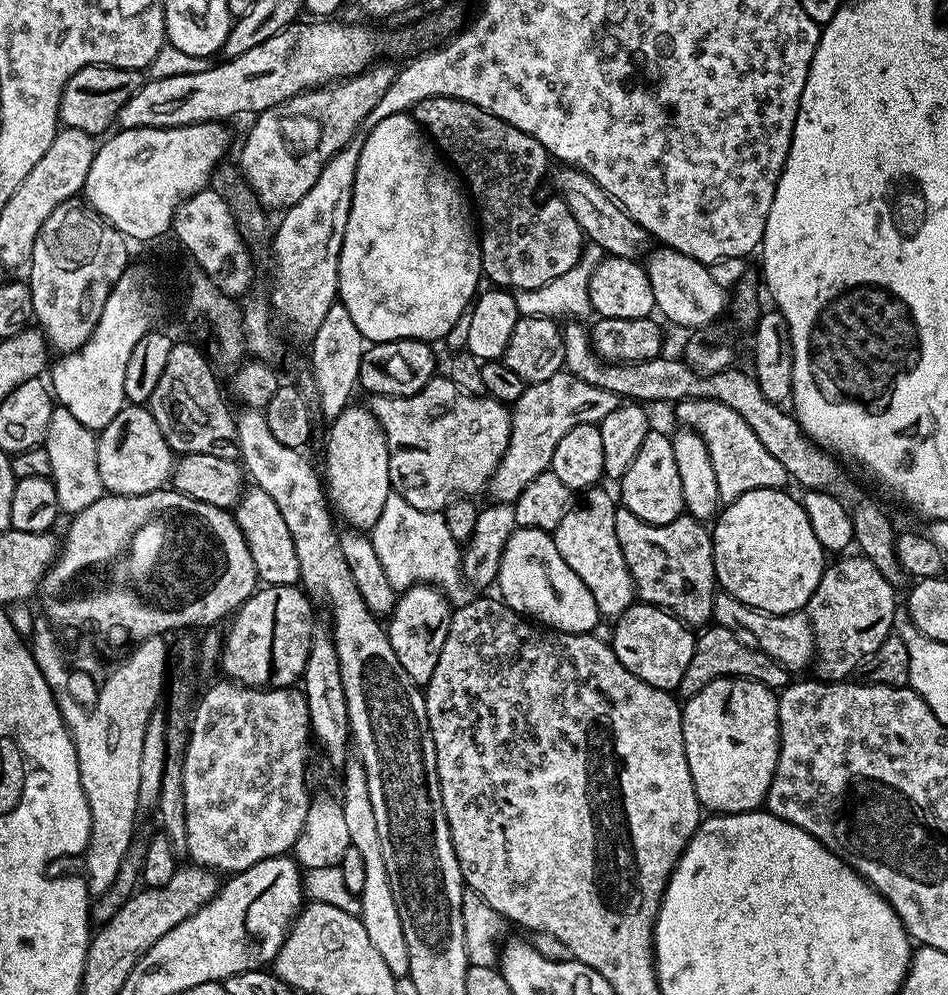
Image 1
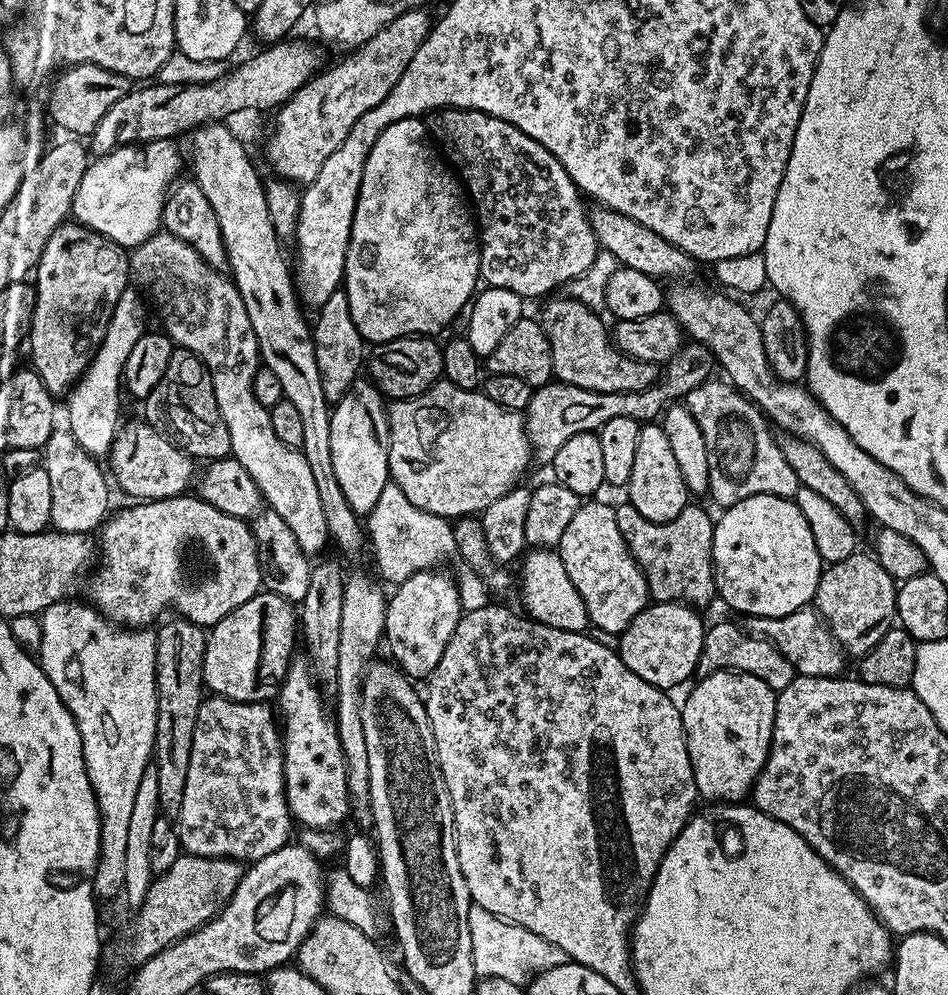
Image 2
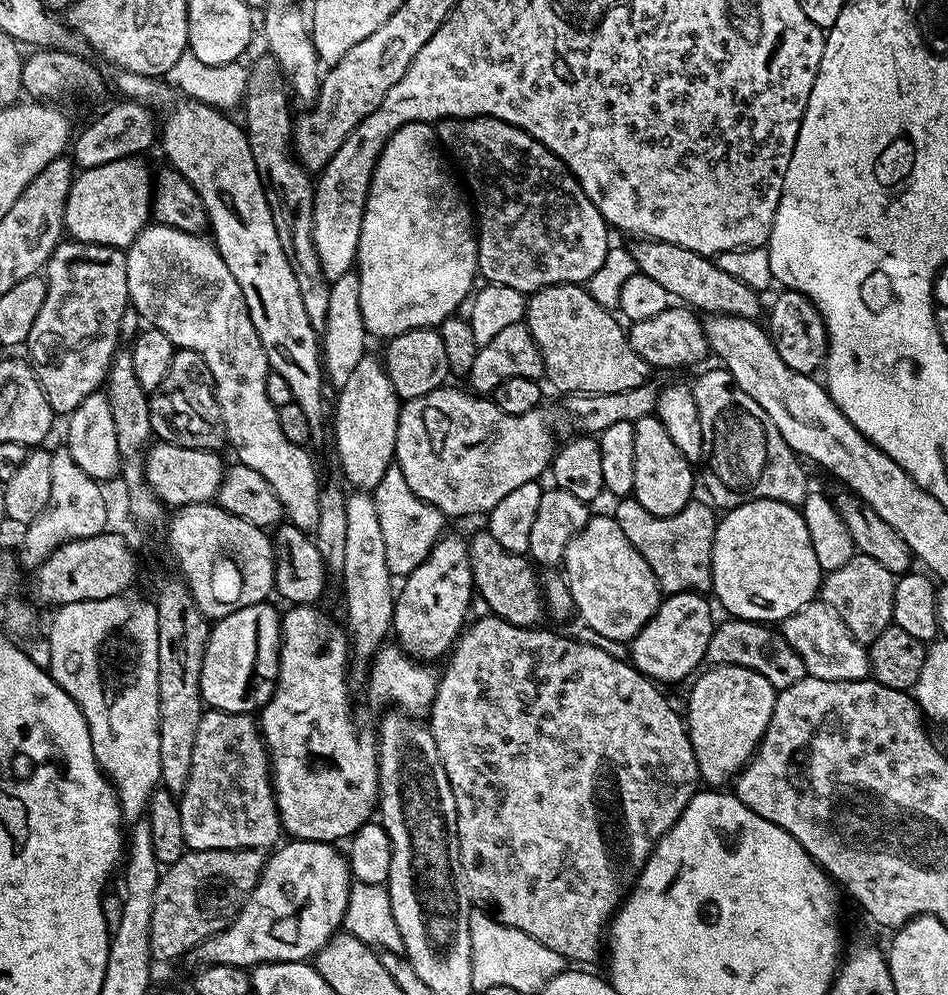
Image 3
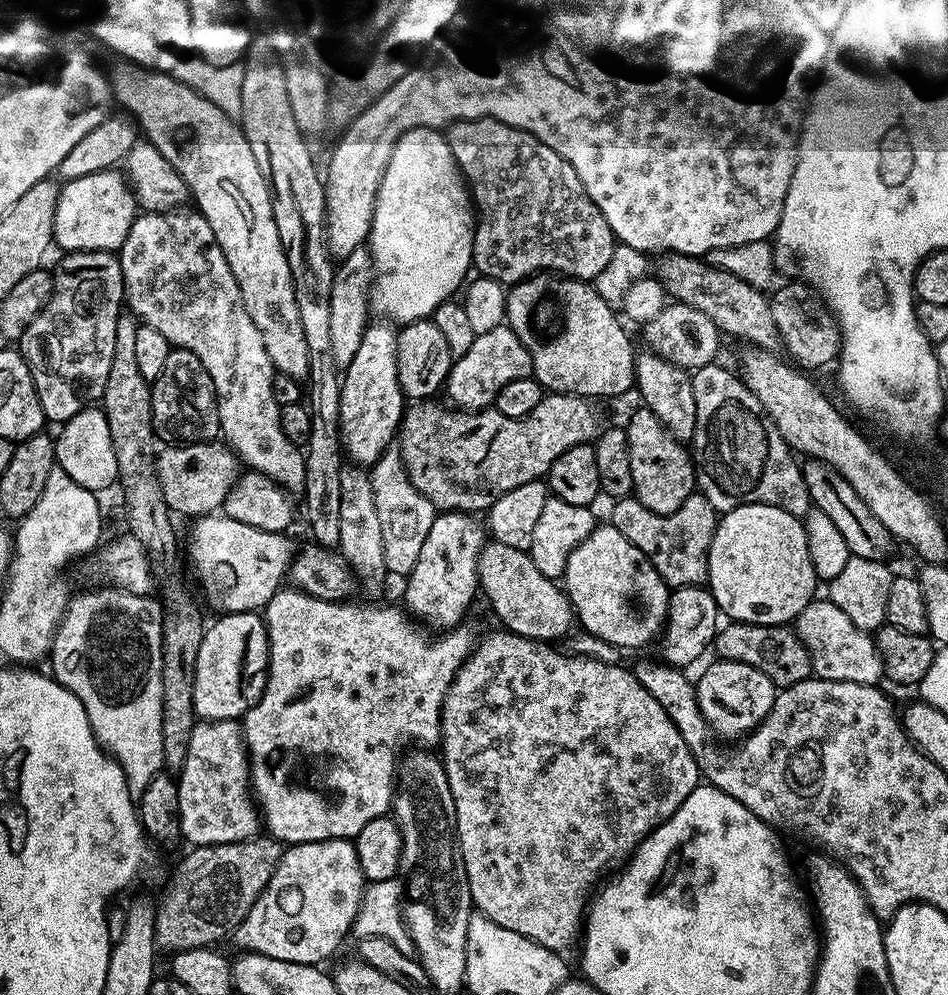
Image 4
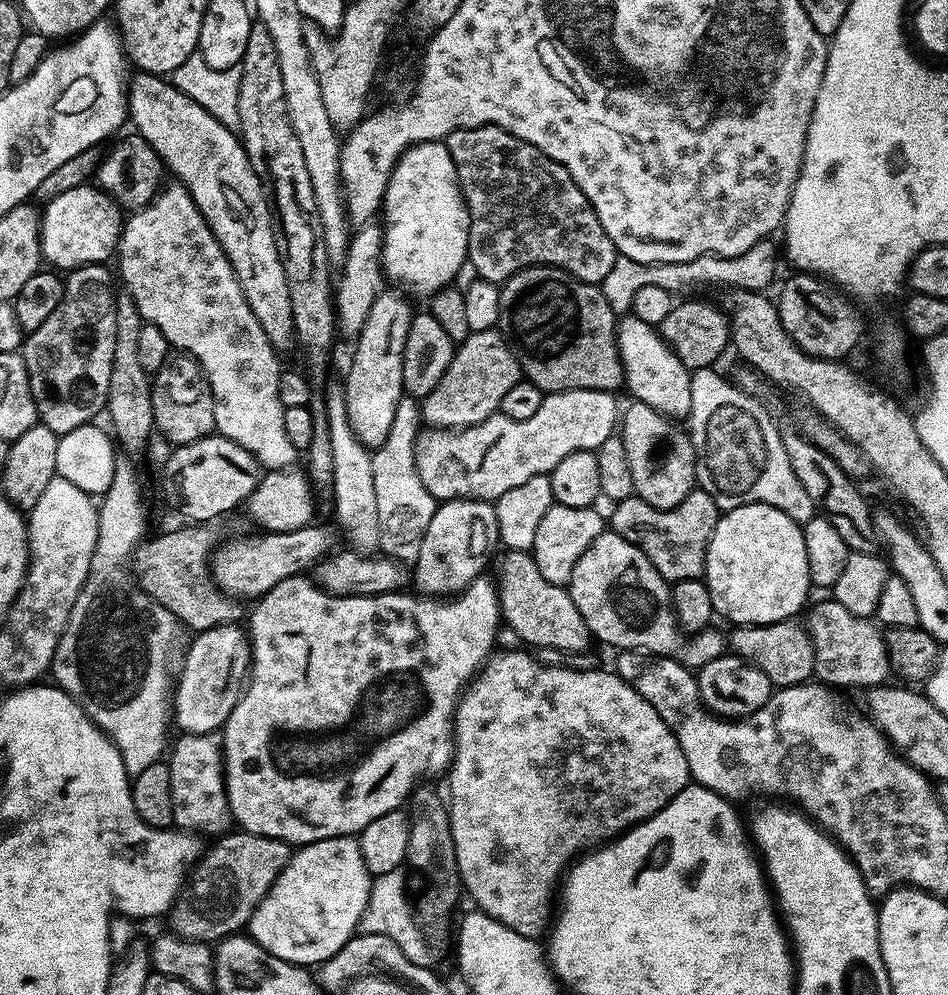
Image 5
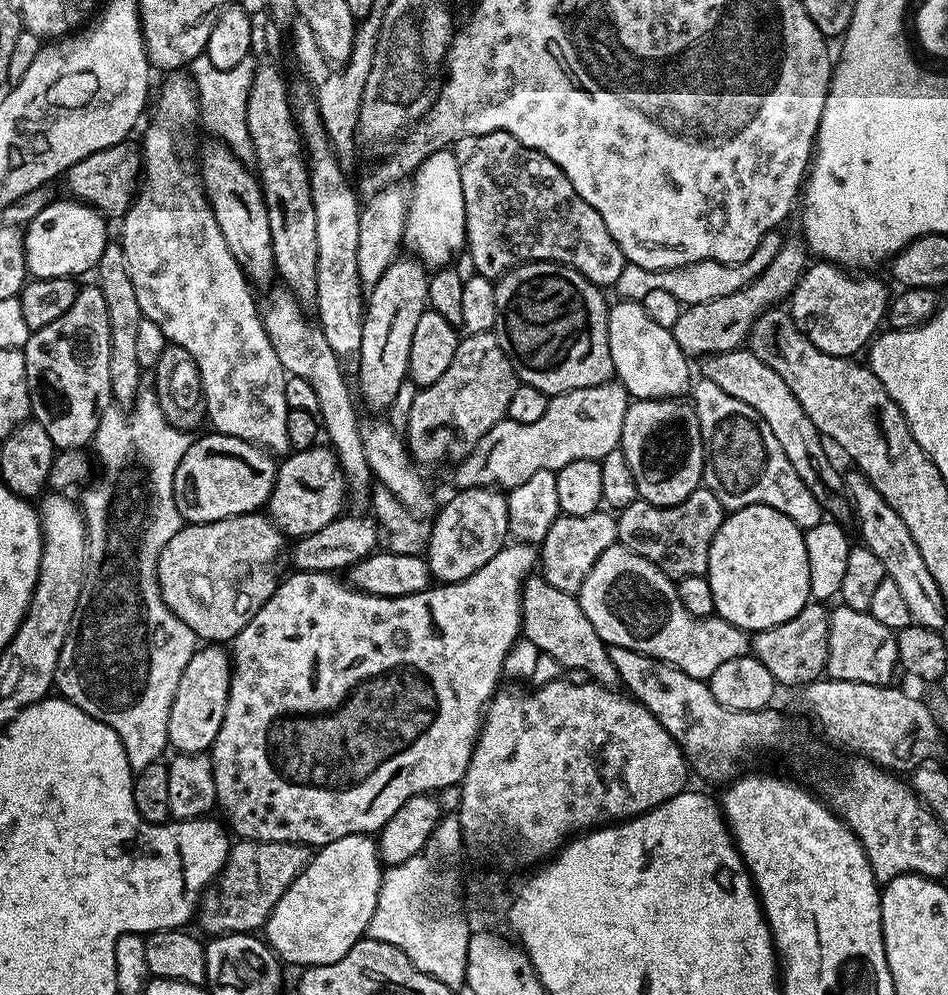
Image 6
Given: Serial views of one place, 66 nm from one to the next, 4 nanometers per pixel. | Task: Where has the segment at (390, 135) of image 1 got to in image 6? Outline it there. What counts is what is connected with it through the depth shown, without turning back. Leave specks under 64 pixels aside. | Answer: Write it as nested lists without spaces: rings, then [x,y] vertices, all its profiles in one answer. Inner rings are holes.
[[[437,150],[421,159],[411,173],[412,192],[408,196],[408,213],[403,247],[429,269],[451,265],[455,252],[466,248],[466,198],[462,198],[462,174],[458,174],[455,151]]]

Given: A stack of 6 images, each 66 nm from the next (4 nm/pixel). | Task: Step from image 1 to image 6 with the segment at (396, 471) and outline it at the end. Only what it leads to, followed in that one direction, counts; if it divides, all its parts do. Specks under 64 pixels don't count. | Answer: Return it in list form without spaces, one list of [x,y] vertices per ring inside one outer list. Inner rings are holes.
[[[609,382],[551,397],[546,414],[542,414],[538,422],[514,422],[507,418],[499,420],[457,463],[460,465],[452,472],[452,480],[457,484],[455,487],[460,490],[511,490],[526,482],[530,474],[538,474],[538,470],[557,473],[570,462],[600,460],[619,449],[622,422],[626,422],[629,403],[627,390],[618,382]]]

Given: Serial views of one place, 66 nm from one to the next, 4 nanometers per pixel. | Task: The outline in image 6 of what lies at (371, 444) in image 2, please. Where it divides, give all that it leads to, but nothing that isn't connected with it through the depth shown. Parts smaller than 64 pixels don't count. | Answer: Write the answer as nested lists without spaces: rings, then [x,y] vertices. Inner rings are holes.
[[[396,259],[388,267],[386,274],[382,274],[382,278],[378,278],[378,282],[371,285],[369,292],[372,293],[367,293],[364,309],[362,340],[358,353],[360,359],[358,396],[370,407],[384,408],[383,410],[391,409],[397,403],[396,395],[408,380],[410,342],[414,339],[418,318],[422,318],[422,314],[428,308],[429,273],[419,260],[404,259]]]

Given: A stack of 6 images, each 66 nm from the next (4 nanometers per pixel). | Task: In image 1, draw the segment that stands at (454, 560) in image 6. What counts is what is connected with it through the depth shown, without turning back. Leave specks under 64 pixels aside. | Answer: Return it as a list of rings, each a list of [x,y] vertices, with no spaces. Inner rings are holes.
[[[413,584],[396,597],[392,615],[386,620],[388,641],[394,646],[398,662],[402,662],[402,670],[418,685],[426,686],[430,674],[434,674],[434,666],[438,666],[438,654],[442,654],[442,642],[446,642],[452,614],[453,609],[443,591],[431,584]]]

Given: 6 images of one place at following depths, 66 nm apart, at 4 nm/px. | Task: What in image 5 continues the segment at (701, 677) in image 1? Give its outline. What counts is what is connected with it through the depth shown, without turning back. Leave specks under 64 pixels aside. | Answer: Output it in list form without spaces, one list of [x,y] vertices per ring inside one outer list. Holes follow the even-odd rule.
[[[795,619],[779,620],[773,624],[745,624],[733,627],[730,632],[730,648],[735,655],[746,662],[758,666],[770,678],[776,688],[792,688],[813,679],[814,646],[803,623],[796,624]]]

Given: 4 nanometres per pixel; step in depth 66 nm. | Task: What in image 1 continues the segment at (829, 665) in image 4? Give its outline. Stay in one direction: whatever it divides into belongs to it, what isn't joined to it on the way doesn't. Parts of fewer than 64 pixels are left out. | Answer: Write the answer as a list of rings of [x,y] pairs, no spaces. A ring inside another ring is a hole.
[[[720,590],[714,598],[712,620],[719,627],[730,630],[730,634],[734,634],[738,642],[783,664],[789,673],[800,674],[796,672],[802,671],[807,664],[809,667],[813,663],[816,654],[816,639],[812,633],[812,624],[803,611],[787,612],[781,616],[775,616],[769,612],[760,612],[757,608],[746,606],[738,602],[738,598],[734,598],[729,592]]]

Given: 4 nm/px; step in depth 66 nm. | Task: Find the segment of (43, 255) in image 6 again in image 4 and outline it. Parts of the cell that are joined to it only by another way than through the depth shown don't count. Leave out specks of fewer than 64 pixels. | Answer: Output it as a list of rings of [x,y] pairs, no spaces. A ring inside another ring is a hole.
[[[119,171],[86,174],[86,178],[74,178],[61,187],[58,206],[54,210],[52,239],[55,247],[60,247],[64,254],[115,253],[122,246],[122,242],[126,242],[126,234],[130,234],[130,226],[137,215],[136,197],[126,187]]]

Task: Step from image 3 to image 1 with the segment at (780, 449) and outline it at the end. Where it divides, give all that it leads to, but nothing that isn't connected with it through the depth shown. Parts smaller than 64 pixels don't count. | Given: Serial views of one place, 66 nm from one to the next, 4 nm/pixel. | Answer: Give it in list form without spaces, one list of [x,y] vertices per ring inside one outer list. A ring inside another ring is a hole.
[[[678,400],[675,401],[674,408],[679,423],[691,428],[702,438],[702,442],[706,442],[706,450],[710,450],[710,463],[718,478],[721,501],[737,500],[750,490],[783,489],[789,483],[782,462],[778,462],[778,458],[774,458],[774,454],[770,454],[770,450],[758,442],[758,434],[746,426],[746,418],[742,418],[738,410],[730,410],[730,406],[713,400]]]

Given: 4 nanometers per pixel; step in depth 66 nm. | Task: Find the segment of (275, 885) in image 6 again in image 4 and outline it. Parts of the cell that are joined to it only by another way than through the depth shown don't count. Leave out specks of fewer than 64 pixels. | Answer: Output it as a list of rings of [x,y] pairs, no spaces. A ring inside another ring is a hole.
[[[257,834],[250,840],[196,846],[180,860],[176,873],[164,888],[164,897],[156,904],[156,943],[165,953],[207,948],[219,945],[223,936],[231,937],[239,924],[247,918],[256,899],[262,894],[266,882],[274,874],[280,861],[282,845],[267,834]]]

